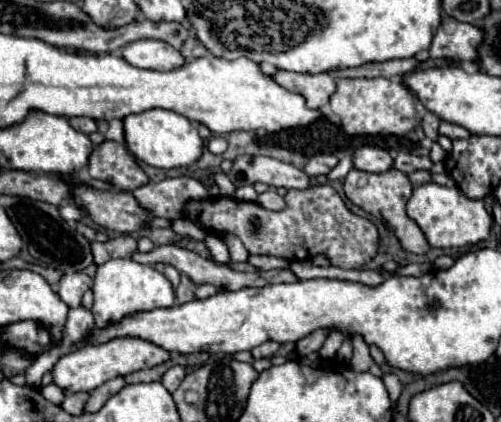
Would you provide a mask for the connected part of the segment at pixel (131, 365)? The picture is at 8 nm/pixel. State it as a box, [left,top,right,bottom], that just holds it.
[51,337,169,393]

